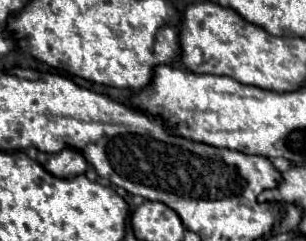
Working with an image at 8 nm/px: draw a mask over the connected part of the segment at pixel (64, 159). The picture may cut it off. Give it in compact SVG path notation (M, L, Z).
M63 148L61 152L55 152L55 154L39 152L37 162L47 172L51 172L51 174L55 174L59 178L73 178L73 176L83 174L87 170L87 160L75 148Z

